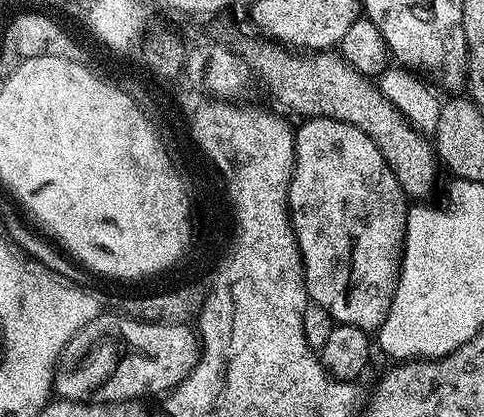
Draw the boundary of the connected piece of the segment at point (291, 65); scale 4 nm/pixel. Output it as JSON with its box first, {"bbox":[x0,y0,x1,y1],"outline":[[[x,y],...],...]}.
{"bbox":[245,40,441,199],"outline":[[[273,40],[262,41],[245,54],[262,89],[264,86],[279,105],[300,117],[332,118],[361,128],[385,156],[408,199],[426,199],[423,197],[434,188],[441,171],[432,139],[418,130],[368,75],[357,72],[339,52],[298,52]]]}

